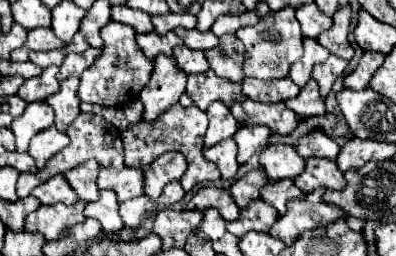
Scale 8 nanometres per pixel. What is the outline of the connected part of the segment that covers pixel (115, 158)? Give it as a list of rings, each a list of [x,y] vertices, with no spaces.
[[[81,113],[81,115],[77,115],[77,119],[69,125],[67,135],[69,135],[69,139],[71,139],[69,147],[65,147],[65,149],[61,149],[59,153],[55,153],[55,155],[45,163],[43,169],[39,169],[35,175],[31,175],[31,173],[21,173],[21,175],[19,175],[19,181],[17,181],[17,195],[19,195],[19,199],[25,199],[25,197],[31,193],[31,189],[37,187],[39,183],[51,179],[51,177],[57,175],[57,173],[63,173],[63,171],[67,171],[67,169],[77,167],[81,161],[87,161],[87,159],[95,159],[95,161],[99,161],[103,167],[115,167],[115,169],[125,167],[125,163],[123,163],[123,143],[121,143],[119,131],[113,129],[113,125],[109,125],[109,121],[105,121],[105,119],[101,119],[101,117],[93,115],[93,113]]]

